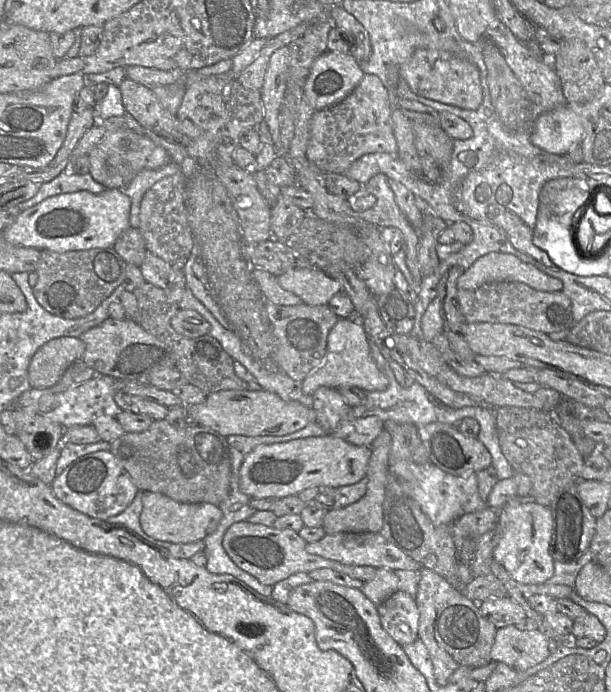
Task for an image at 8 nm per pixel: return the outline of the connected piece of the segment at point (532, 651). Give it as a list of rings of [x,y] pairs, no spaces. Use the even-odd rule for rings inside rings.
[[[509,625],[497,630],[491,649],[491,660],[504,663],[516,671],[525,671],[541,663],[550,655],[549,641],[549,638],[538,629],[520,631],[515,625]]]

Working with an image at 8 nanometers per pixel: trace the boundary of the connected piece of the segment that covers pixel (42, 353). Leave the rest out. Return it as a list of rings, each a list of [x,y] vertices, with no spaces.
[[[60,337],[41,346],[31,359],[28,377],[33,388],[55,386],[67,368],[82,359],[85,343],[77,337]]]

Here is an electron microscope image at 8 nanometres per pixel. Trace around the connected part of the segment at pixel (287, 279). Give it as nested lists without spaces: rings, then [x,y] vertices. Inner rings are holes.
[[[294,268],[276,276],[279,285],[311,307],[328,306],[333,296],[343,292],[341,284],[316,268]]]

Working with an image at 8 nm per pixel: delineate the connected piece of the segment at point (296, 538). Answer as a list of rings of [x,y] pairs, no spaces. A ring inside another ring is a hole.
[[[247,521],[232,524],[225,532],[222,540],[222,546],[230,559],[239,568],[267,586],[273,586],[292,574],[299,572],[309,573],[321,568],[344,573],[362,582],[370,581],[375,576],[376,568],[374,567],[345,565],[319,555],[310,554],[305,550],[306,545],[307,542],[291,529],[276,529]]]

